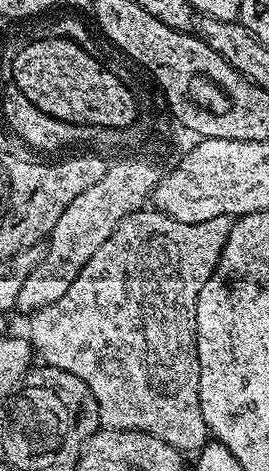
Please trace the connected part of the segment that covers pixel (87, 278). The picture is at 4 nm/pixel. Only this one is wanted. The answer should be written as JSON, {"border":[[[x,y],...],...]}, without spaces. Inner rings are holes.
{"border":[[[140,209],[134,211],[129,217],[119,222],[119,227],[89,257],[85,269],[73,281],[73,285],[57,301],[51,305],[45,305],[39,311],[30,316],[31,335],[29,342],[34,354],[39,355],[48,364],[48,368],[56,371],[68,371],[73,377],[81,377],[85,385],[93,393],[93,397],[99,403],[99,421],[104,428],[113,431],[144,431],[158,439],[164,439],[169,445],[173,445],[178,451],[184,453],[197,453],[209,441],[209,432],[205,425],[205,417],[201,417],[201,405],[199,404],[199,358],[197,357],[197,297],[201,293],[201,285],[209,281],[209,277],[215,271],[216,265],[223,252],[225,241],[231,232],[232,216],[212,217],[210,221],[200,223],[186,223],[177,221],[173,217],[163,215],[154,209]]]}

